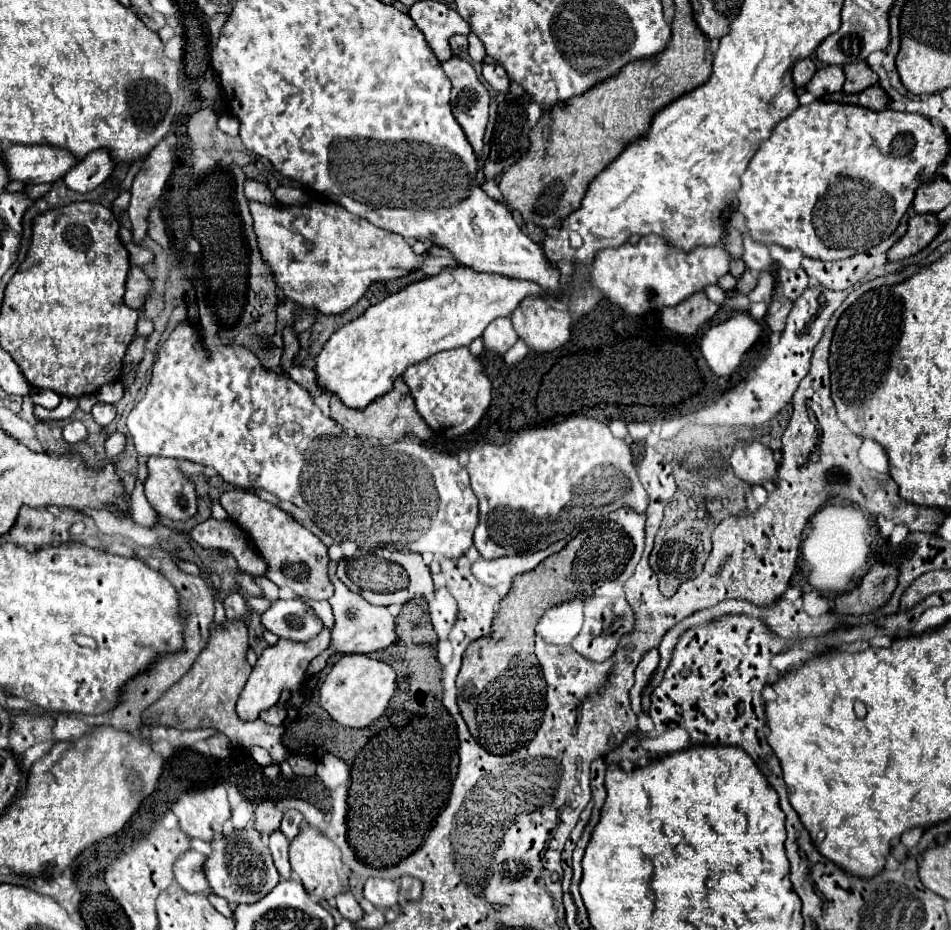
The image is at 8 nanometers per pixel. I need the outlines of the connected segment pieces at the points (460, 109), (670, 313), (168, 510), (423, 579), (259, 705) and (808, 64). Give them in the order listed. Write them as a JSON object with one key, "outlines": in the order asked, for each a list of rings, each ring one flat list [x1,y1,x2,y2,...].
{"outlines":[[[460,57,444,61,442,69,452,81,452,113,464,129,468,141,474,145,474,151,480,151,488,123,488,89,480,83,474,67]],[[702,291,690,295,676,307,666,307,660,313,662,327,680,335,694,335,700,325,704,325,718,311,718,305,712,303]],[[152,455,144,487,150,505,172,521,186,521,198,509,196,485,180,471,176,459]],[[388,551,388,561,396,561,400,569,404,569,404,585,392,593,392,605,404,605,416,595,428,595,434,585,428,567,424,565,418,553,402,553,402,551]],[[322,629,314,639,310,641,288,641,288,639,280,639,276,645,270,645,262,651,262,655,258,657,252,675,244,687,244,691,240,693,238,705,236,705,236,713,240,715,242,721,254,721,258,719,258,713,262,709,270,709,272,705,278,703,280,699,280,691,288,689,288,691,296,691,300,687,300,681,310,665,310,661,314,657,318,657,326,647,330,645,330,629]],[[800,59,800,61,794,65,794,71,792,71,794,83,796,83,798,87,804,87,814,73,816,73,816,65,812,63,812,59]]]}

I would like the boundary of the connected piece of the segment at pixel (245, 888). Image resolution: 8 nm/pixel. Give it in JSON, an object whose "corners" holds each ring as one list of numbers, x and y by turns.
{"corners":[[238,829,230,835,220,835,210,841,212,853,204,863,204,873,210,883,212,893,224,897,228,903,256,903,266,897,280,881,274,867,272,853,256,829]]}

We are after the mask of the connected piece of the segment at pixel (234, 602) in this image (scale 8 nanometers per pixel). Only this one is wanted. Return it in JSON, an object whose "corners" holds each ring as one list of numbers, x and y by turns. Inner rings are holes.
{"corners":[[236,591,228,593,222,603,224,603,224,609,226,609,226,617,228,619,238,619,238,617,242,617,246,613,246,601]]}

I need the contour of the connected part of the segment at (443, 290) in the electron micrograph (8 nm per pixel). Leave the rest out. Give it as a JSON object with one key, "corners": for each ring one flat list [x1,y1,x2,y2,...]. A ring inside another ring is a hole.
{"corners":[[444,269,438,275,424,277,420,281,414,281,406,285,402,291,386,297,384,301,372,305,366,309,364,315,354,319,352,323,344,325,338,329,324,345,320,355,316,357,314,371,318,375,318,385,322,391,328,391,332,395,338,395,340,401,346,407,362,409,376,397,388,393,392,389,392,383,396,377,400,377,410,365,440,353,444,349,456,349,470,345,474,339,482,335,482,331,498,317,510,317,520,303,526,297,546,297,548,293,534,281,526,279,514,279,514,277,504,277,504,275,494,275,494,273,478,273,474,269]]}

